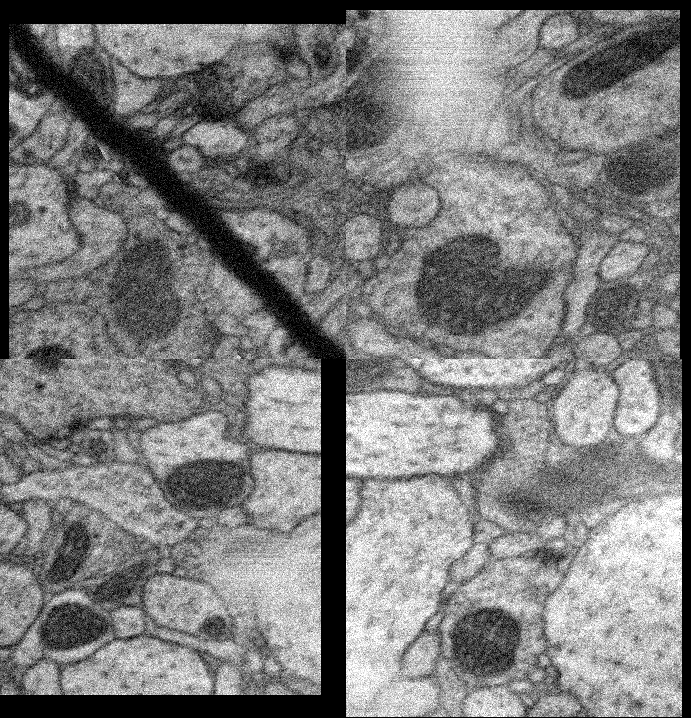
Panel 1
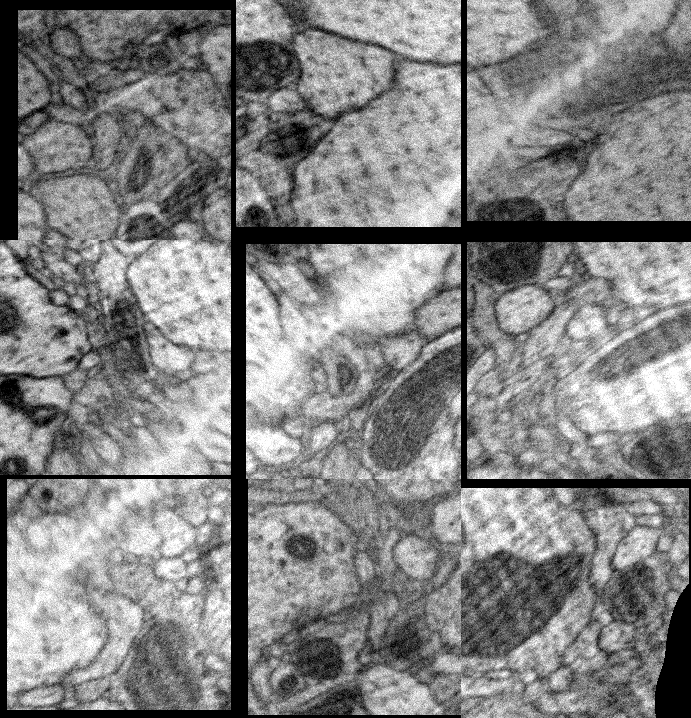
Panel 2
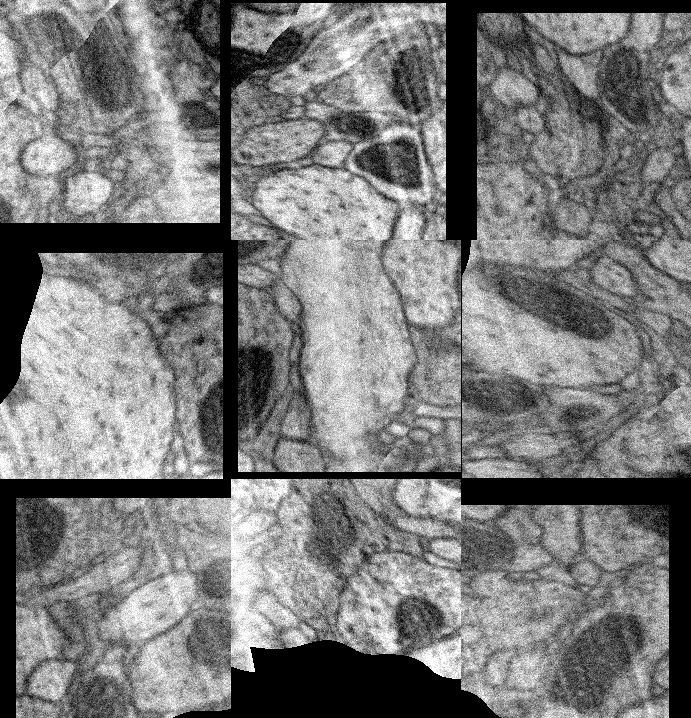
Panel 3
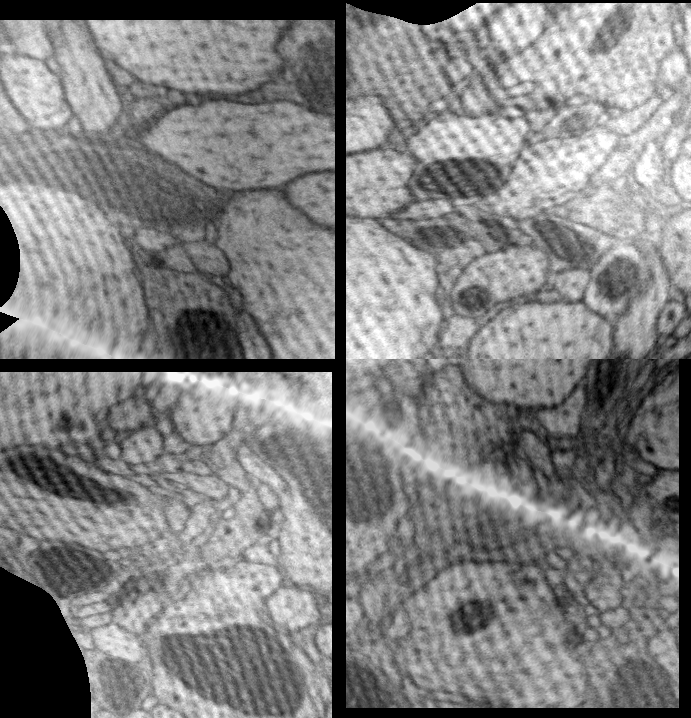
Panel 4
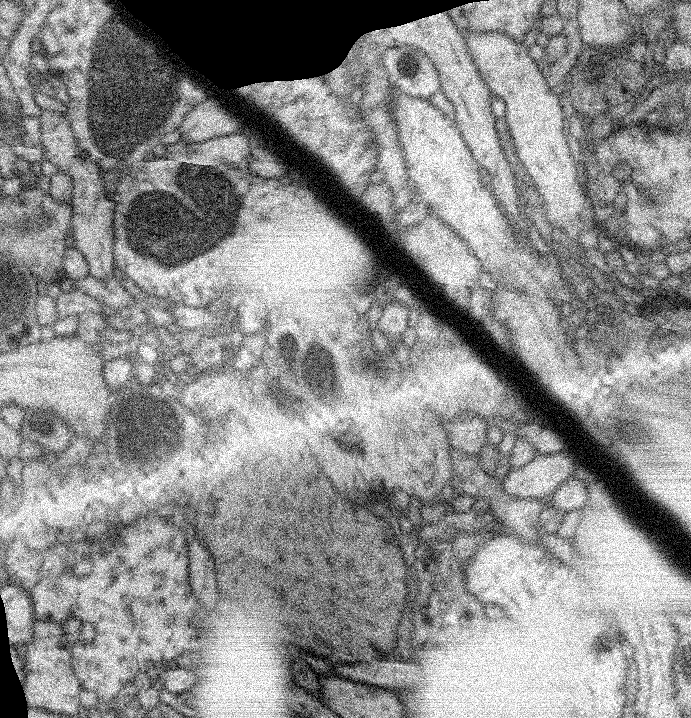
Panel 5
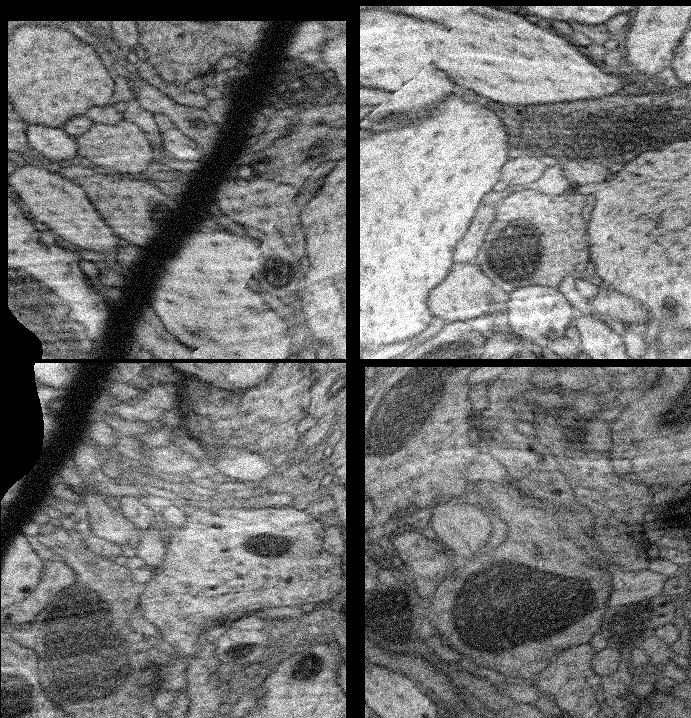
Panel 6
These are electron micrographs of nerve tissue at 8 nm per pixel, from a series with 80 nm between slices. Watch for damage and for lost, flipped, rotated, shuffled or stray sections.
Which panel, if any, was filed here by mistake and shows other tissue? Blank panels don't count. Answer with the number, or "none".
5

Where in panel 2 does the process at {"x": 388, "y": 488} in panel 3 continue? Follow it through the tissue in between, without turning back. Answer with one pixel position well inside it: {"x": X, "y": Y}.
{"x": 124, "y": 621}

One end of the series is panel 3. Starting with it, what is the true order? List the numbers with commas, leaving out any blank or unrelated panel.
3, 1, 2, 4, 6

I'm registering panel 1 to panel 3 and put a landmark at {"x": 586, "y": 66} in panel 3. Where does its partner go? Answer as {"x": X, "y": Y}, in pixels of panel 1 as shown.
{"x": 133, "y": 86}

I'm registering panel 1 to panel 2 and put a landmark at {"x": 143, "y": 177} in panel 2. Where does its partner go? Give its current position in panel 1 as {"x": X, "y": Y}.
{"x": 73, "y": 564}

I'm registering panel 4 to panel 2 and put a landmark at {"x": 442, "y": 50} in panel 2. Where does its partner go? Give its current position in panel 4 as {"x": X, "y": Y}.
{"x": 249, "y": 171}

